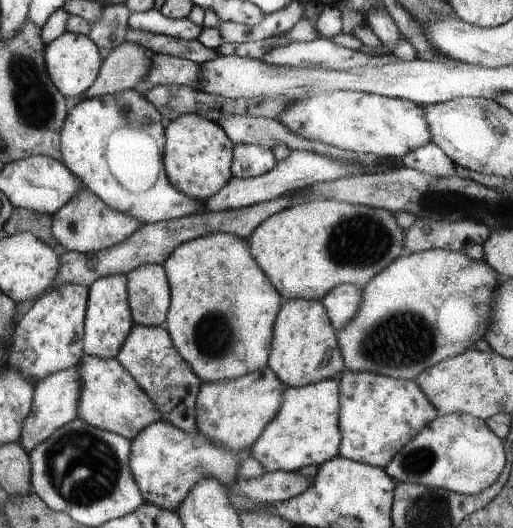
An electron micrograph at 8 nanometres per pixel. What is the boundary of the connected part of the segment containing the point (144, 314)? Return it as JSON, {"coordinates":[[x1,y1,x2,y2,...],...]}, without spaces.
{"coordinates":[[142,264,128,275,129,304,136,325,164,326,171,288,161,264]]}

